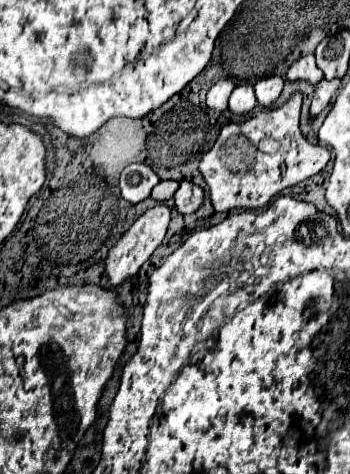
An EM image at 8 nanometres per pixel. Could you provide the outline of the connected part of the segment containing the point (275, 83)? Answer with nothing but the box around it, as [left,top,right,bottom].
[254,74,284,106]

